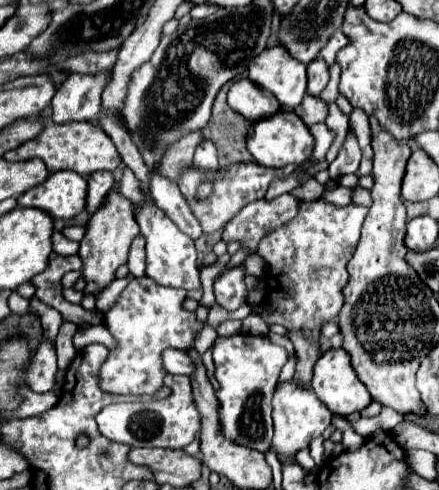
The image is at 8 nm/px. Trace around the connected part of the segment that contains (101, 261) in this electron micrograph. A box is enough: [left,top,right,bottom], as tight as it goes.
[78,191,140,295]

